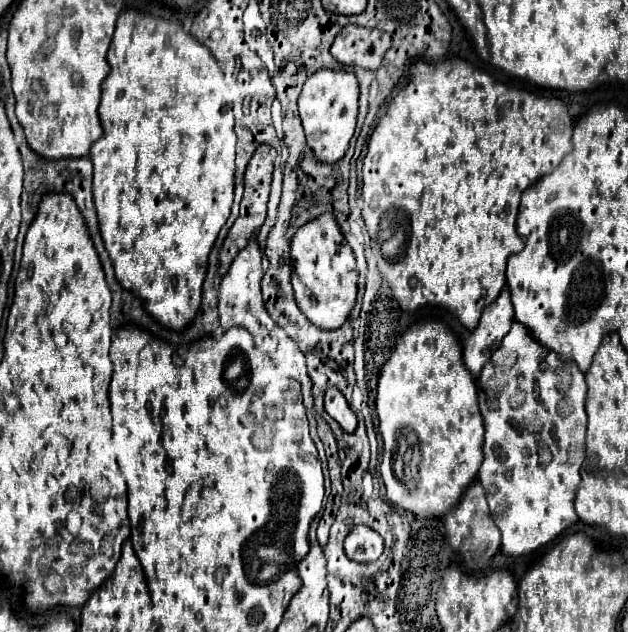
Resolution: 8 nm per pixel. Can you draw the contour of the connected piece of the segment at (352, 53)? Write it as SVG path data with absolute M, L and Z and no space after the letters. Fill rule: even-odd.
M346 25L330 53L344 67L362 67L376 71L382 65L386 51L390 49L390 35L378 29L366 29L356 25Z

